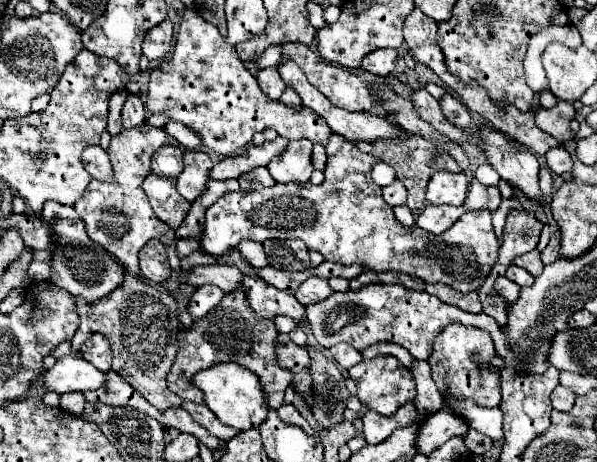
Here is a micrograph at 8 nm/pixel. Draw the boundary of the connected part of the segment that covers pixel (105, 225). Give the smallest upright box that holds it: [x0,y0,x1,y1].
[74,125,180,295]

